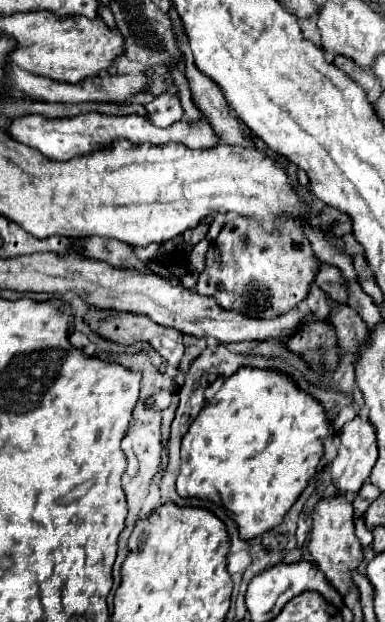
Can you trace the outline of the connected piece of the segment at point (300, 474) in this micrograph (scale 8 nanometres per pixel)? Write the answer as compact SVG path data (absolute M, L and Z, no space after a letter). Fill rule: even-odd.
M239 368L231 378L225 380L213 402L209 402L193 420L193 426L181 442L177 494L181 498L211 500L215 504L221 500L221 506L235 514L233 520L243 540L261 536L283 522L289 508L305 490L309 478L315 476L317 464L323 456L323 440L329 436L329 432L331 424L323 406L299 390L285 374L275 370Z

